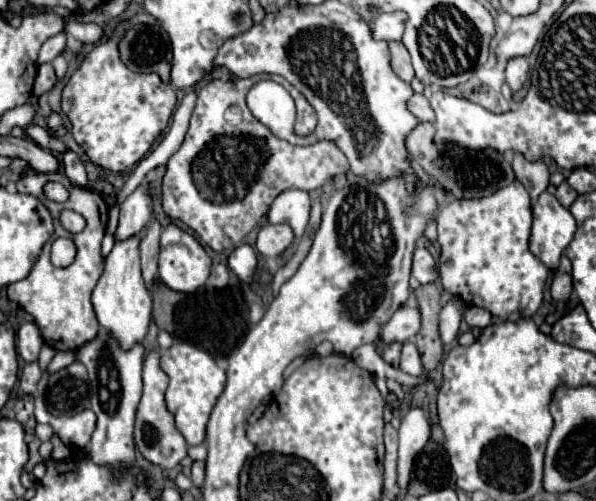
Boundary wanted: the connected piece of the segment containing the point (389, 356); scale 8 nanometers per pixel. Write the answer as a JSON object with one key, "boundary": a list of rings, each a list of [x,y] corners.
{"boundary":[[[379,342],[381,346],[381,356],[385,362],[389,362],[391,366],[399,368],[399,352],[401,352],[401,344],[391,344],[391,346],[385,346],[383,342]]]}

